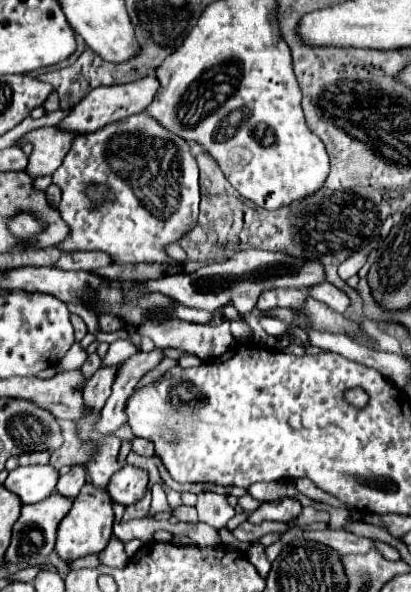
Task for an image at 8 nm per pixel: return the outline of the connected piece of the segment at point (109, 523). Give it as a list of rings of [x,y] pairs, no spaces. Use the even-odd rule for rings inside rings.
[[[85,484],[81,488],[81,494],[77,494],[77,498],[73,502],[73,508],[69,510],[69,514],[59,524],[55,552],[67,564],[77,560],[77,558],[99,554],[107,546],[107,542],[111,538],[111,528],[113,528],[111,498],[107,496],[107,492],[103,488],[97,488],[93,484]]]

